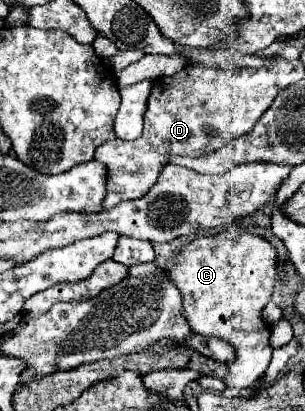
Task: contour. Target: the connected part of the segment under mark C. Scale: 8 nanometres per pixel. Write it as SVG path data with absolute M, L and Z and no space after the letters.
M220 232L214 236L194 238L190 244L182 246L174 256L174 266L166 270L172 284L182 294L182 316L188 320L190 330L202 336L216 336L226 340L236 348L236 362L230 368L230 376L226 378L228 386L248 388L252 386L268 368L272 346L270 346L270 326L262 320L262 310L270 302L274 292L274 276L276 276L276 250L268 240L248 234L248 232Z

